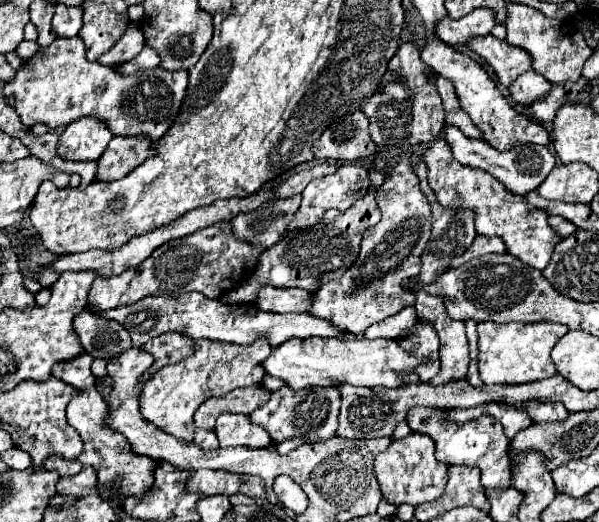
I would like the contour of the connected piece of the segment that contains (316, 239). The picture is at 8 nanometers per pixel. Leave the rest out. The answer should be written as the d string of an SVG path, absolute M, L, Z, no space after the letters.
M370 189L364 197L352 205L352 209L338 211L328 209L320 223L300 231L288 231L276 245L264 249L260 253L260 261L256 263L256 273L240 285L240 293L244 297L254 295L262 285L272 287L298 287L306 291L316 291L326 281L340 277L358 257L362 233L380 221L380 209L374 199L374 189Z

